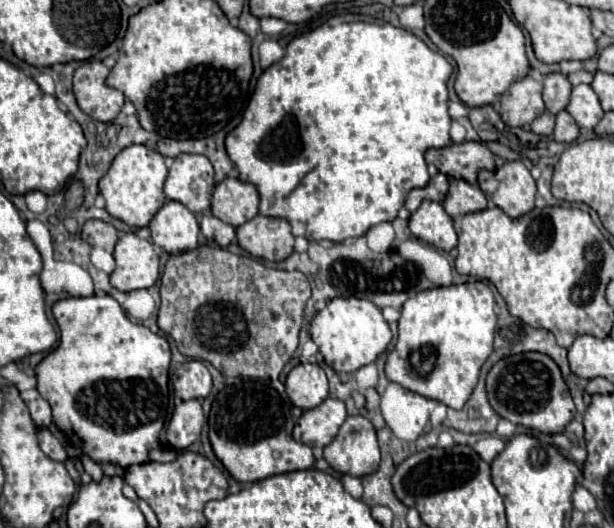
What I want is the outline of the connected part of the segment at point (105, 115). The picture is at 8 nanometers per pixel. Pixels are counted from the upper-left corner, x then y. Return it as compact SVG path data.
M88 60L74 72L76 102L98 122L112 122L124 104L124 94L106 86L108 72L100 60Z

